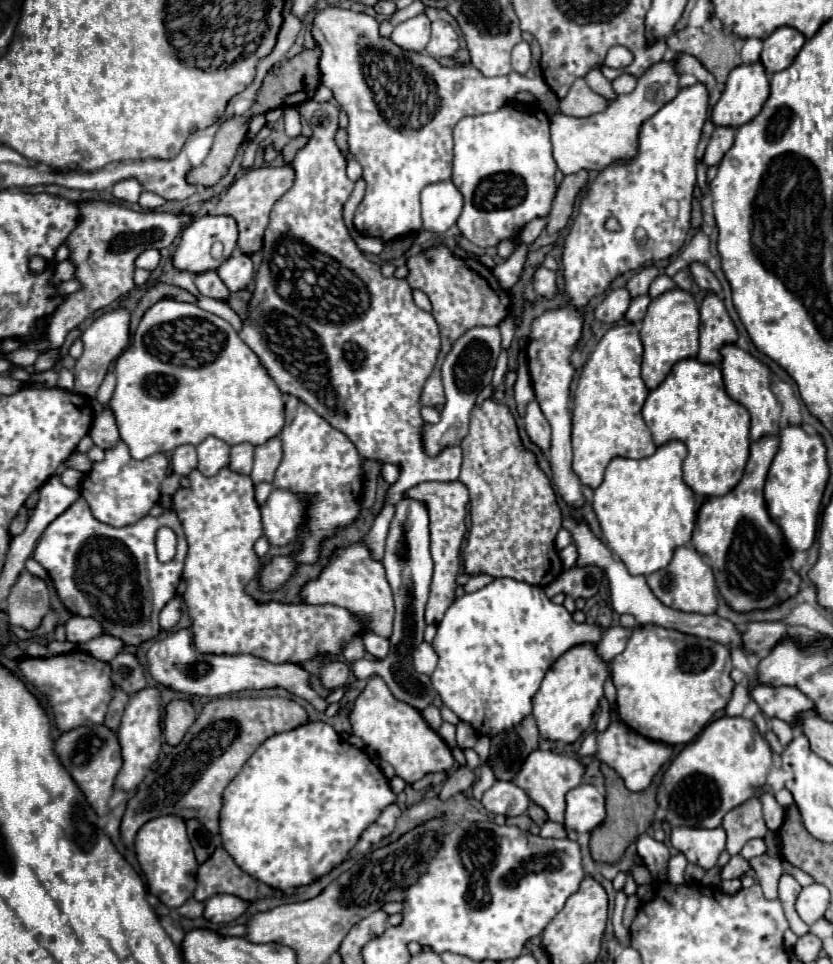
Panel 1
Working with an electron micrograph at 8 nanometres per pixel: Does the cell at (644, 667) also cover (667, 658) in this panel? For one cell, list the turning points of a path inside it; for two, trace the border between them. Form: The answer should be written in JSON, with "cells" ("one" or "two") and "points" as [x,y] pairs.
{"cells":"one","points":[[668,660]]}

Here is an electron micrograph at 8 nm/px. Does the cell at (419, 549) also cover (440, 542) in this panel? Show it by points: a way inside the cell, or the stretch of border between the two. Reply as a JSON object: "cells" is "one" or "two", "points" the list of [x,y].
{"cells":"two","points":[[407,496],[422,500],[422,503],[425,503],[426,507],[428,507],[430,516],[430,553],[434,562],[434,572],[428,603]]}

